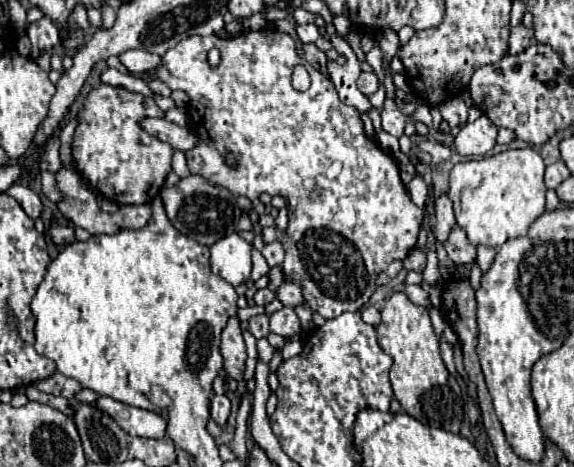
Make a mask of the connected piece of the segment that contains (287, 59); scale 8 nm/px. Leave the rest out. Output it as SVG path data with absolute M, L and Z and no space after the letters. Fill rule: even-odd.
M259 29L259 31L243 31L239 37L229 37L229 39L221 39L217 35L211 37L187 37L183 41L179 41L179 45L175 45L173 49L169 49L161 61L159 73L151 79L163 79L169 87L173 89L181 89L189 95L191 103L189 103L189 127L191 131L199 137L197 145L191 151L185 151L187 157L187 167L193 175L201 175L207 181L211 181L213 185L221 185L225 189L229 189L235 197L243 195L249 201L257 199L261 193L269 193L273 195L281 195L287 201L287 211L289 211L289 227L285 231L285 239L283 239L283 247L285 247L285 261L283 261L283 273L285 277L289 277L295 285L301 287L305 301L309 303L309 307L319 313L323 319L333 319L339 317L345 311L359 311L363 309L363 305L369 301L371 293L375 291L375 279L379 273L383 273L387 269L387 265L395 259L405 259L409 255L409 251L415 247L417 243L417 235L419 235L419 227L421 227L421 219L423 219L423 209L419 209L407 195L405 185L399 179L399 167L395 163L395 159L383 151L379 145L375 145L367 135L365 135L365 127L361 121L361 115L355 107L349 107L345 103L341 103L341 99L337 97L337 91L331 83L331 79L323 73L319 73L307 59L299 57L295 53L295 39L291 39L291 35L281 33L277 29ZM211 47L217 47L221 53L221 61L217 67L211 67L207 63L207 53ZM295 65L305 65L309 75L311 75L311 87L307 91L295 91L291 87L291 71ZM231 153L237 161L235 167L227 165L225 155Z

